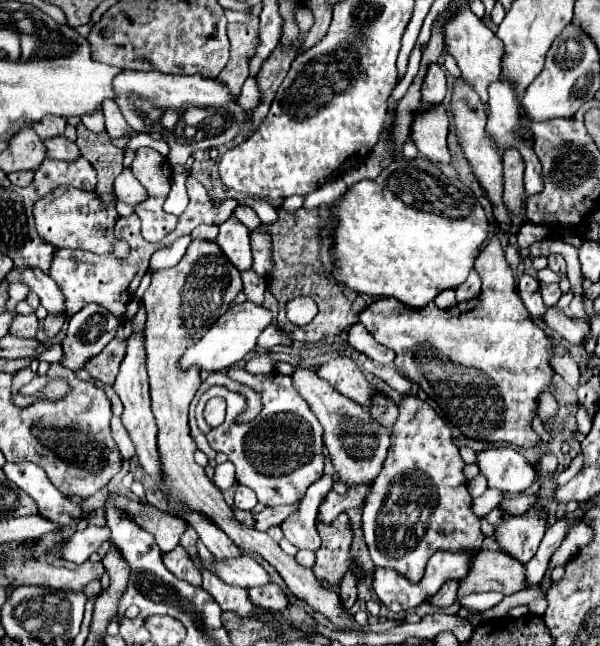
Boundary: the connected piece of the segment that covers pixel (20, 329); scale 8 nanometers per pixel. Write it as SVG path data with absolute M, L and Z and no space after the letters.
M16 314L12 324L10 324L10 334L18 336L18 338L34 338L38 328L40 328L40 322L34 314L30 314L30 316Z

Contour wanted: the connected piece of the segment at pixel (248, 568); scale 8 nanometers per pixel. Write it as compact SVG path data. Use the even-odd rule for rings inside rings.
M242 554L240 558L230 558L226 562L214 562L214 566L206 566L202 558L192 558L198 570L212 570L216 572L226 584L250 588L250 586L266 586L270 582L270 576L266 570L248 554Z

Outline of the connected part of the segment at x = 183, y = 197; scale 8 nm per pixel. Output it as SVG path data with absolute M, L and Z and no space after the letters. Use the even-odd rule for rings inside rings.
M186 172L184 174L174 174L174 178L172 178L172 190L170 190L170 194L168 194L166 202L164 202L164 210L170 212L170 214L174 214L174 216L180 216L186 210L188 202L190 202L190 198L186 194L186 186L184 186L186 178L188 178Z

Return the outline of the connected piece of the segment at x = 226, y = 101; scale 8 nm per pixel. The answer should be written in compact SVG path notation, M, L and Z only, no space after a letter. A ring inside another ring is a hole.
M122 70L120 74L116 74L114 78L114 102L118 104L124 120L128 122L128 126L136 132L150 132L156 130L160 134L168 134L168 128L162 124L162 116L166 114L166 110L174 110L178 114L182 114L182 110L186 106L196 106L196 108L214 108L220 112L214 112L214 122L212 128L202 128L200 136L194 138L180 138L176 136L176 132L172 132L172 166L176 164L186 164L186 160L192 156L194 150L206 150L206 148L216 148L220 144L230 142L232 138L236 138L242 132L244 126L244 116L248 116L244 110L238 110L238 106L234 104L232 94L226 90L226 86L222 86L218 80L212 78L202 78L200 74L196 76L174 76L174 74L162 74L156 70L150 72L134 72L134 70ZM178 144L182 144L182 158L178 158Z

